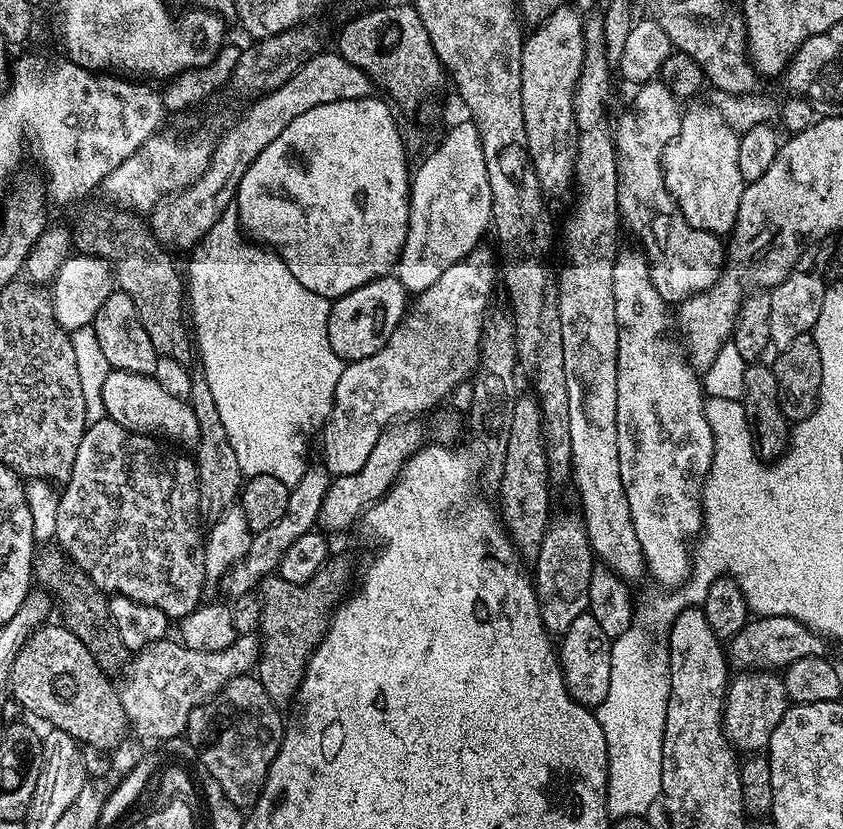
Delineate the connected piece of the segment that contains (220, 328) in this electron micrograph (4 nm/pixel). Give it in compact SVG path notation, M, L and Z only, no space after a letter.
M224 211L218 220L210 226L200 243L191 249L192 261L186 268L186 300L190 305L190 324L194 329L194 344L198 349L198 360L200 356L202 369L205 372L206 382L209 383L210 391L214 394L215 405L218 406L219 417L226 428L226 437L230 440L230 446L234 446L234 454L238 458L238 466L245 477L257 476L258 474L270 474L278 478L278 482L286 485L302 482L302 474L310 467L310 460L304 455L308 452L308 439L312 432L319 433L324 423L328 421L328 415L332 413L332 403L336 401L336 387L338 378L342 378L342 370L345 361L330 346L328 337L328 319L332 313L332 301L324 296L314 294L290 274L286 262L277 256L275 252L259 243L250 242L240 227L240 218L235 211Z

